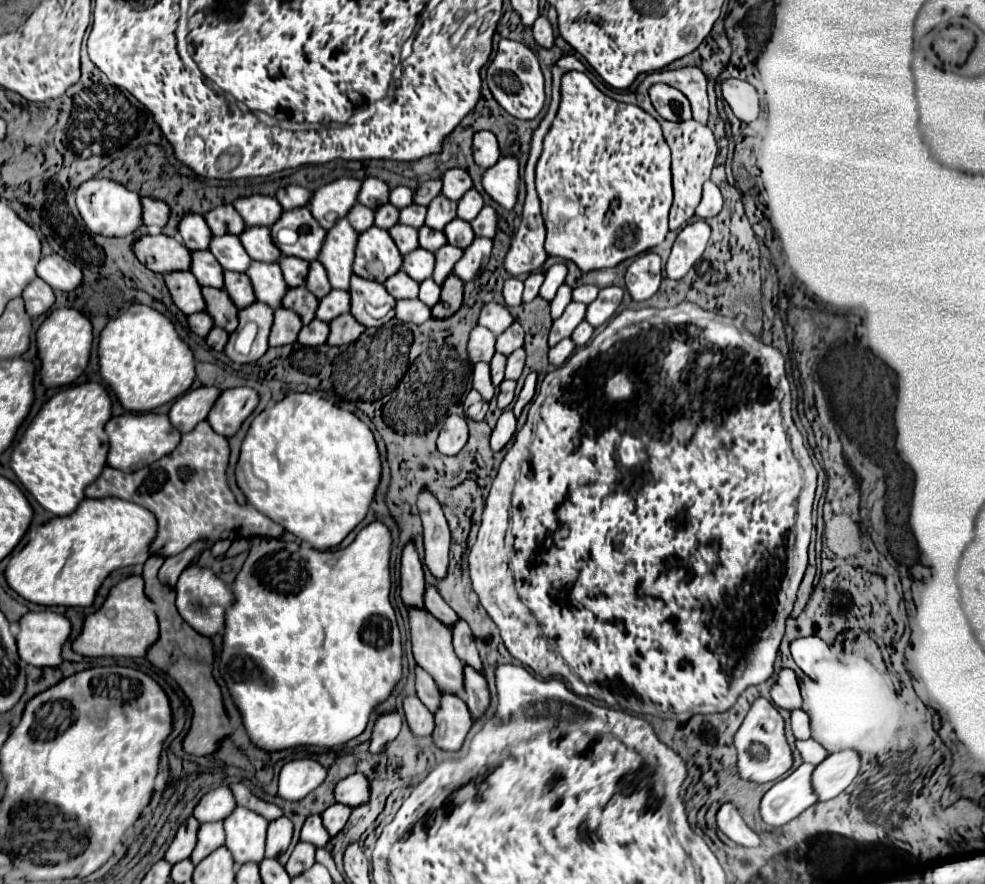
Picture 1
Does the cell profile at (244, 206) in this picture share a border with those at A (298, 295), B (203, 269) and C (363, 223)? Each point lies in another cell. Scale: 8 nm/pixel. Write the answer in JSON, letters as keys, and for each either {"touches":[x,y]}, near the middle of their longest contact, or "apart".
{"A":"apart","B":"apart","C":"apart"}

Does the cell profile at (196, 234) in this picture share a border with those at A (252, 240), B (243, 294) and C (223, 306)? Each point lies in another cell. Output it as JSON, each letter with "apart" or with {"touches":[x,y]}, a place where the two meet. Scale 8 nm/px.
{"A":"apart","B":"apart","C":"apart"}

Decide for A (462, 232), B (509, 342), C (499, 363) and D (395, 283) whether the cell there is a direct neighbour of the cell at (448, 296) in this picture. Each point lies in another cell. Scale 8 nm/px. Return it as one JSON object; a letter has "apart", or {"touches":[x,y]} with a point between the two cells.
{"A":"apart","B":"apart","C":"apart","D":"apart"}

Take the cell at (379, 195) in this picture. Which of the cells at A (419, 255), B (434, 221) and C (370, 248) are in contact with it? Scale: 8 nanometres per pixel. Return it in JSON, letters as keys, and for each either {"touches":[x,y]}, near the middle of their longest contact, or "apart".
{"A":"apart","B":"apart","C":"apart"}

